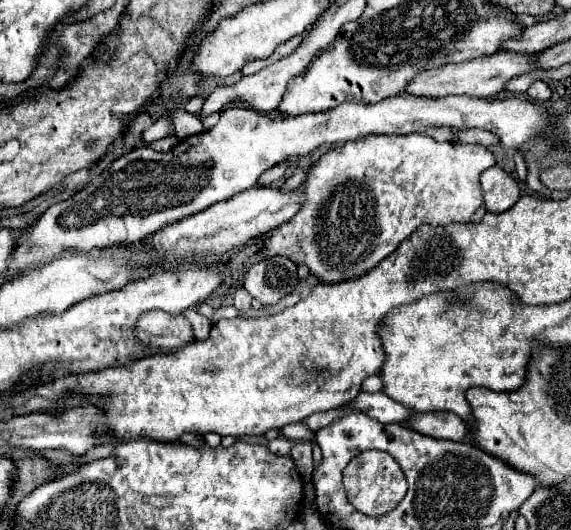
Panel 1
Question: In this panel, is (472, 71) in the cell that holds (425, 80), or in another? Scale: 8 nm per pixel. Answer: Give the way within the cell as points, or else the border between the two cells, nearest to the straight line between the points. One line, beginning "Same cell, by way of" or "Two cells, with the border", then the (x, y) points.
Same cell, by way of (448, 77)

